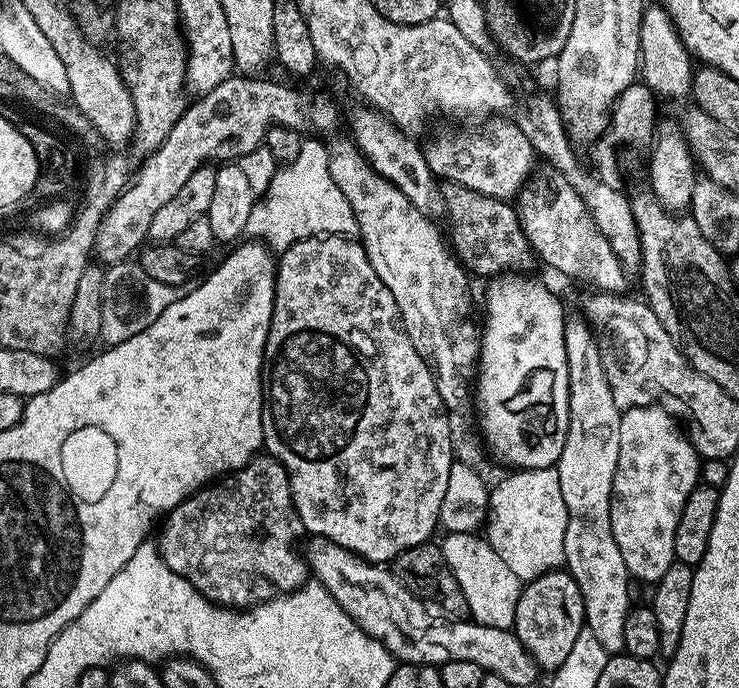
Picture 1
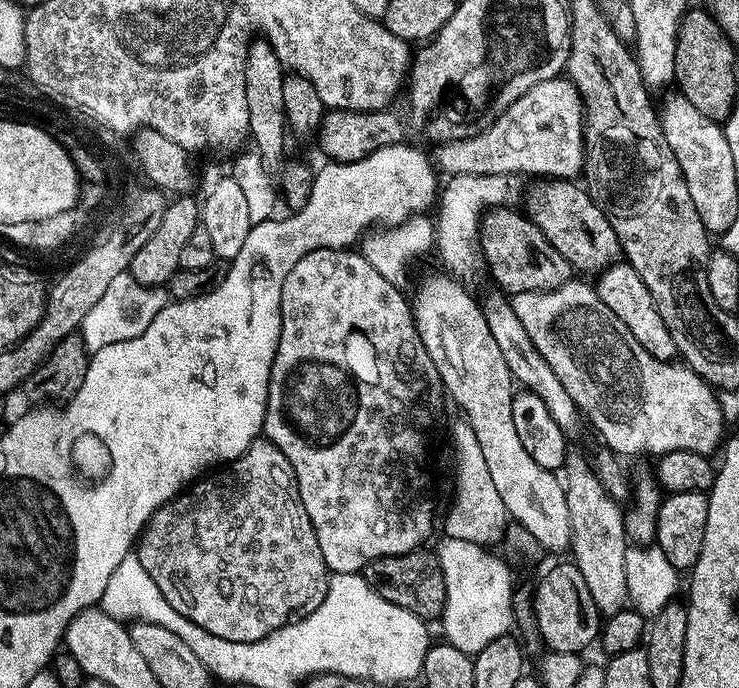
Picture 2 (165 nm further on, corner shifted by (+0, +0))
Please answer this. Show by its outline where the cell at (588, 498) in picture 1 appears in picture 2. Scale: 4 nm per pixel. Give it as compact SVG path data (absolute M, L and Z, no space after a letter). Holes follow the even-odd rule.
M569 455L566 461L567 472L564 493L566 506L570 510L570 556L586 581L586 587L590 589L594 606L598 606L601 617L607 618L621 612L629 603L624 563L630 541L624 534L624 515L617 501L602 486L589 461L587 464L582 457Z

